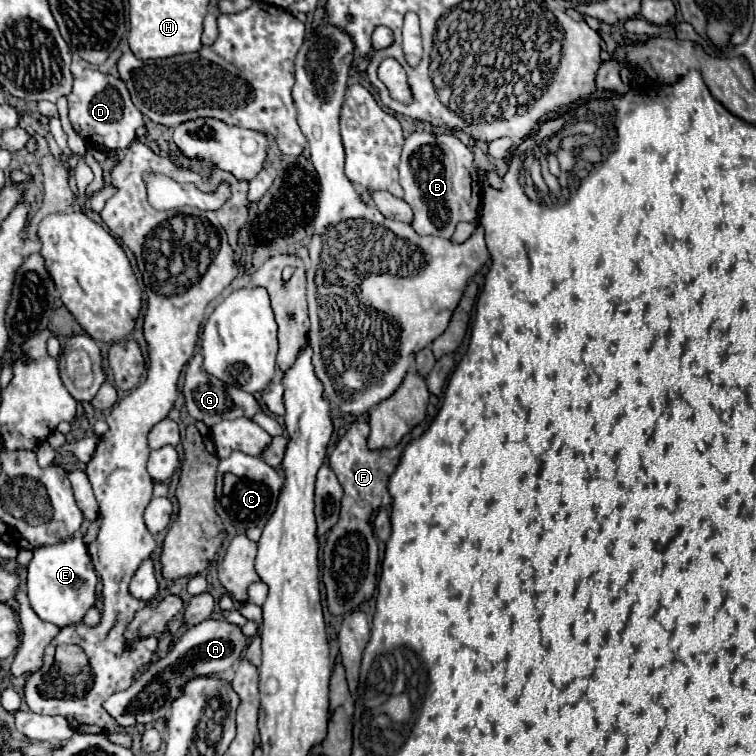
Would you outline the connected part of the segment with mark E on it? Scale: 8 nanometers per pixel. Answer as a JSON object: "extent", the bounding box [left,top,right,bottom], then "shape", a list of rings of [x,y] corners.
{"extent":[27,536,97,628],"shape":[[[75,536],[61,544],[41,546],[33,550],[33,560],[29,562],[27,570],[29,570],[27,596],[29,596],[31,608],[45,622],[51,622],[59,628],[77,624],[83,620],[85,612],[93,608],[97,602],[97,594],[95,594],[97,574],[81,536]]]}

